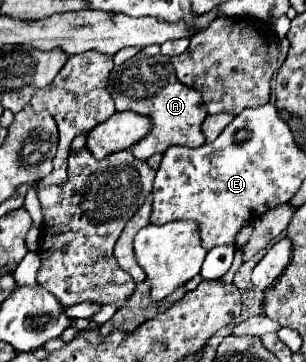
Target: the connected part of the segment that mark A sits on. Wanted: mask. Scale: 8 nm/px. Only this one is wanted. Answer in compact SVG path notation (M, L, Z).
M158 45L144 47L130 61L116 65L114 73L110 73L106 89L114 97L116 111L136 111L152 121L152 129L148 131L148 135L134 147L130 147L136 159L146 161L154 153L164 153L170 145L186 145L186 147L204 145L200 125L202 119L206 117L206 109L202 107L202 97L198 91L182 85L176 79L170 59L160 53Z

